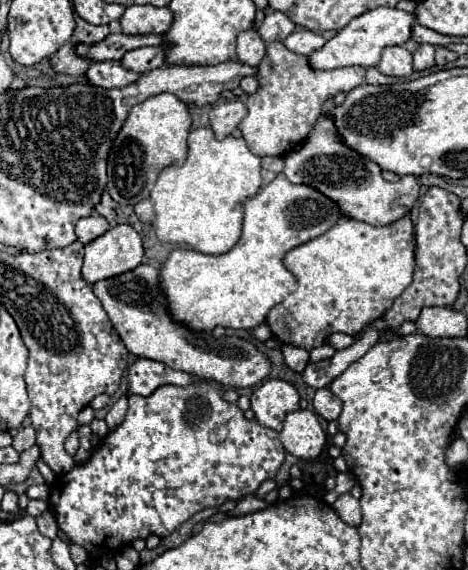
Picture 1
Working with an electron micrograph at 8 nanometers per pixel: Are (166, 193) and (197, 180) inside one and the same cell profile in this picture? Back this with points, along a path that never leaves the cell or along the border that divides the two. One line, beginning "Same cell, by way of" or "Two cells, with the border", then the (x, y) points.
Same cell, by way of (168, 196)

